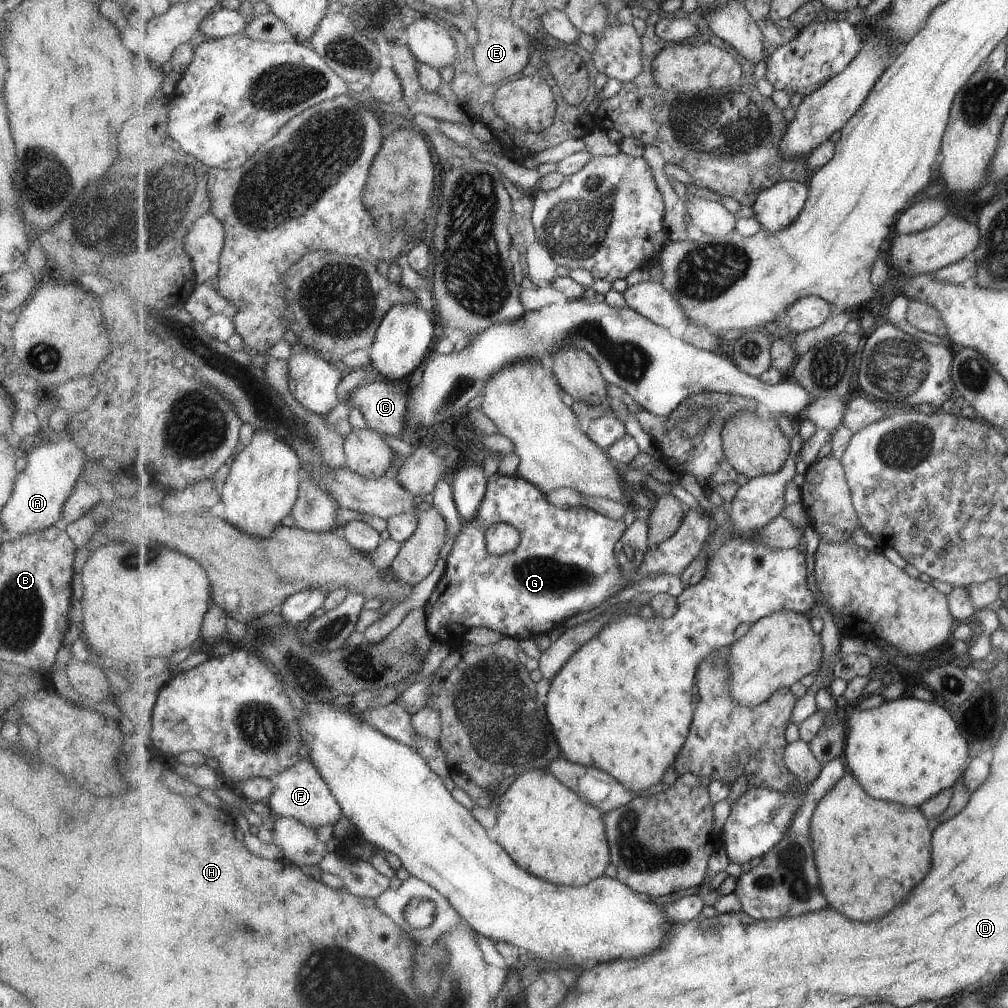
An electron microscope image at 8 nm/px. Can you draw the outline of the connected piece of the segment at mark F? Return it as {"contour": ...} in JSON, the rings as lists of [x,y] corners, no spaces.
{"contour":[[[309,758],[297,761],[275,778],[275,792],[270,796],[268,806],[281,817],[299,819],[314,829],[321,828],[325,824],[335,826],[344,815],[344,810],[320,770],[308,761]]]}

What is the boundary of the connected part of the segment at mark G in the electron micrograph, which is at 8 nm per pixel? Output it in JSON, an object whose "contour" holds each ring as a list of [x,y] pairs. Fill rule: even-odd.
{"contour":[[[499,470],[495,471],[488,478],[488,489],[481,503],[480,509],[477,510],[477,514],[473,517],[473,520],[463,520],[462,527],[457,535],[455,544],[453,545],[452,551],[448,556],[445,566],[445,571],[437,582],[435,590],[432,592],[430,598],[425,604],[425,608],[428,616],[428,631],[432,634],[433,638],[437,641],[441,641],[443,643],[450,643],[453,645],[463,645],[465,641],[465,634],[468,631],[471,631],[474,628],[486,628],[493,629],[497,632],[500,632],[505,637],[513,637],[516,639],[520,639],[522,642],[531,641],[534,637],[547,634],[554,630],[557,627],[561,627],[566,620],[569,620],[571,616],[575,616],[575,614],[579,614],[580,612],[589,612],[589,610],[593,610],[597,608],[603,600],[607,600],[609,596],[613,596],[616,592],[623,589],[627,585],[631,585],[635,582],[638,582],[644,576],[649,576],[649,574],[673,574],[679,575],[699,554],[701,554],[701,550],[703,550],[703,546],[705,546],[705,542],[707,542],[707,538],[709,538],[709,534],[711,534],[711,516],[705,511],[688,509],[685,514],[684,521],[681,522],[681,526],[679,530],[675,532],[675,534],[666,539],[664,543],[661,543],[658,547],[649,546],[648,552],[645,557],[645,562],[640,566],[638,570],[638,576],[629,581],[623,576],[623,570],[619,561],[616,557],[616,546],[617,543],[620,542],[621,537],[625,534],[625,531],[628,529],[627,524],[623,521],[623,519],[612,519],[609,516],[605,516],[604,514],[599,514],[592,509],[588,509],[583,506],[575,506],[570,508],[557,508],[557,506],[553,506],[549,500],[547,500],[547,496],[545,493],[532,482],[529,482],[527,479],[520,477],[518,474],[515,476],[509,476],[499,472]],[[499,523],[509,523],[513,526],[516,526],[522,534],[522,541],[519,545],[519,548],[515,552],[507,553],[506,555],[498,557],[497,555],[492,555],[487,550],[486,545],[486,532],[487,529],[494,524]]]}

